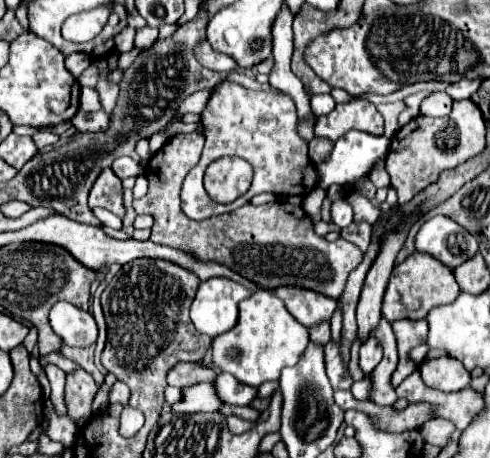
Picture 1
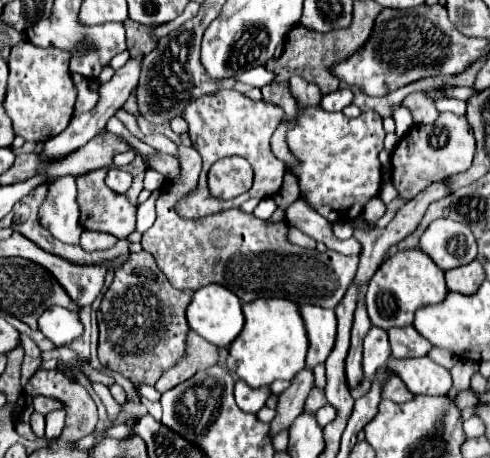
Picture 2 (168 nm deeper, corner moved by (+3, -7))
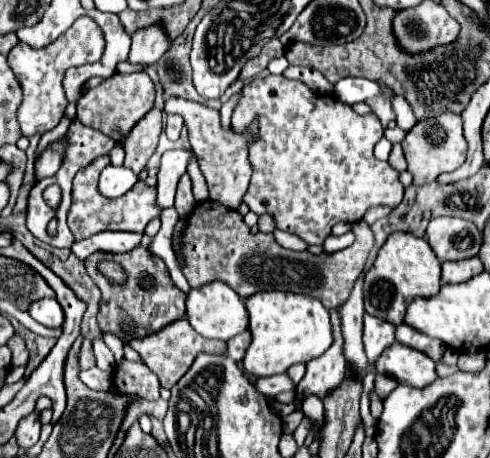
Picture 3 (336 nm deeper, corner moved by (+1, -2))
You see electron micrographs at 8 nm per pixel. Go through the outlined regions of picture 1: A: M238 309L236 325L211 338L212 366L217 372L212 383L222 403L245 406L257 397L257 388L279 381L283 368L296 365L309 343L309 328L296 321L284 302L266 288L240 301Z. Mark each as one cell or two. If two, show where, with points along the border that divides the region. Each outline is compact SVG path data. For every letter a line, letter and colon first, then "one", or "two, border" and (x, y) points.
A: two, border (217, 372), (229, 372), (240, 383), (256, 388)

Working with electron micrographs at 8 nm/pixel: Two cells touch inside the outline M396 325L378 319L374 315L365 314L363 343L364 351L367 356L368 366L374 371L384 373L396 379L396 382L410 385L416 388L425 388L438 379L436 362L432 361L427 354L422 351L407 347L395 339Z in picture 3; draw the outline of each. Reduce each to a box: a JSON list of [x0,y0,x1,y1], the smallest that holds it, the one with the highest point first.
[[362,314,396,368],[372,343,438,388]]

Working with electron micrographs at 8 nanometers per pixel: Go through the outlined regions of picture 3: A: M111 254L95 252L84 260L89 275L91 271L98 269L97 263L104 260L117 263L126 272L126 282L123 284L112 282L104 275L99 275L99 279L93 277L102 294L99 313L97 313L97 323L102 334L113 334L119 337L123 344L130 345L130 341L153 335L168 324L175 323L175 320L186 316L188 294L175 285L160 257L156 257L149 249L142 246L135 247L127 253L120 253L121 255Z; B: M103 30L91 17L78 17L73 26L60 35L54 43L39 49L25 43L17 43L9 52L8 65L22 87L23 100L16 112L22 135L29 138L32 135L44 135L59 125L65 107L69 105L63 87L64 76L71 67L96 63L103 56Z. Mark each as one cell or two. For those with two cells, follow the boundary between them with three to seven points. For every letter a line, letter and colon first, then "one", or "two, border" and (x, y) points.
A: one
B: one

